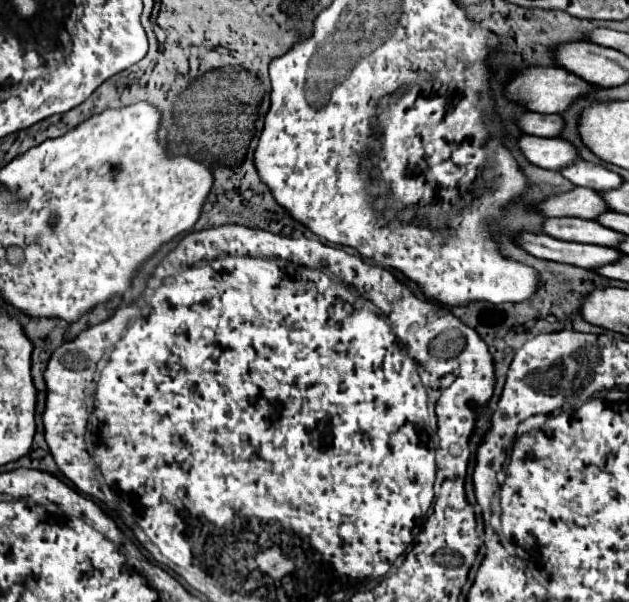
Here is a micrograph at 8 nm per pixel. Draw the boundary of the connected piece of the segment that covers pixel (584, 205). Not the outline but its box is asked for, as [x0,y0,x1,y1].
[538,188,610,220]

